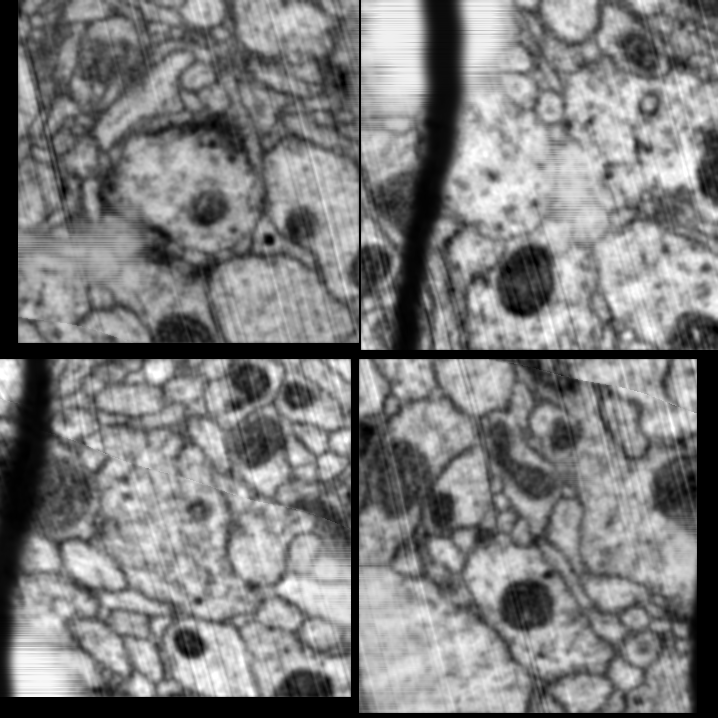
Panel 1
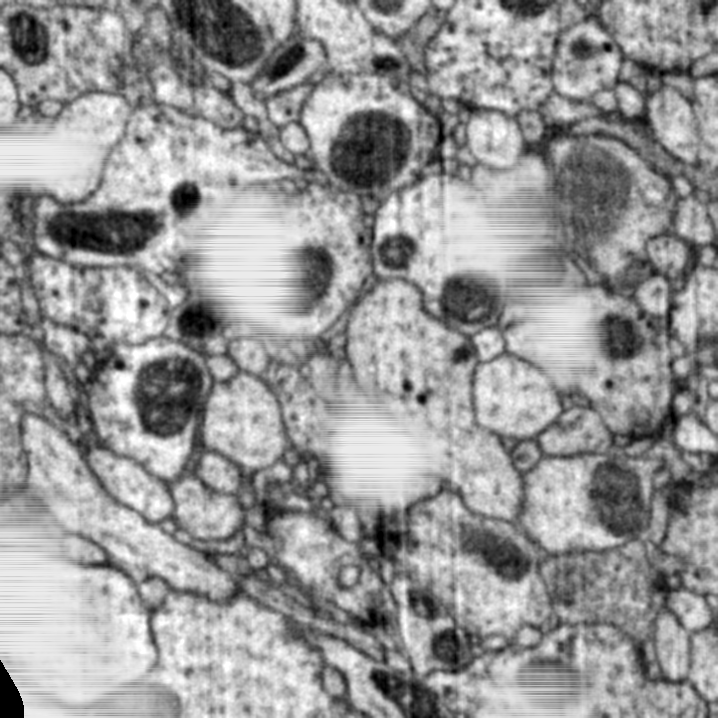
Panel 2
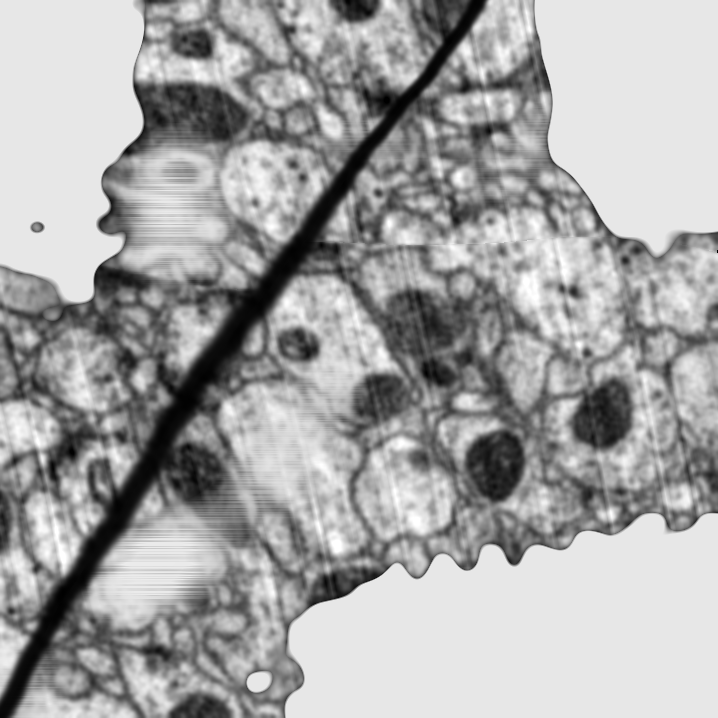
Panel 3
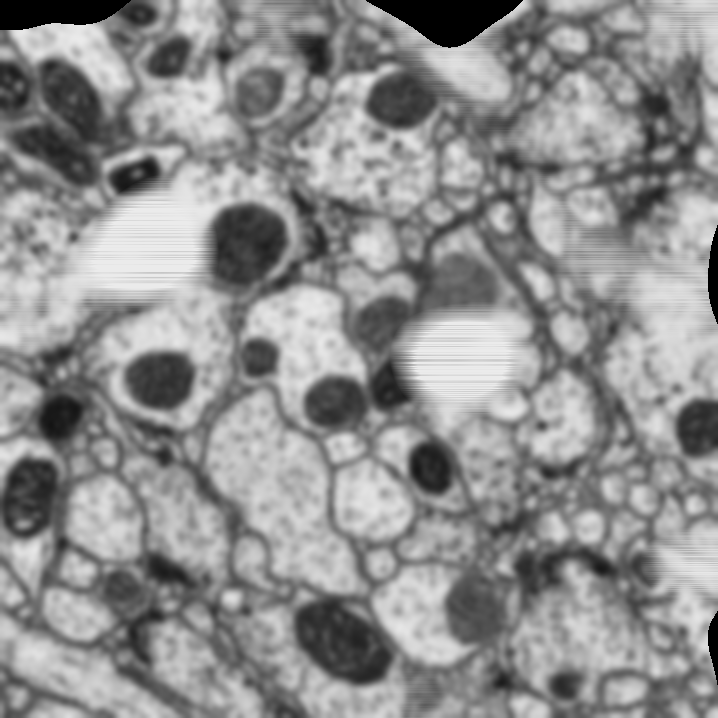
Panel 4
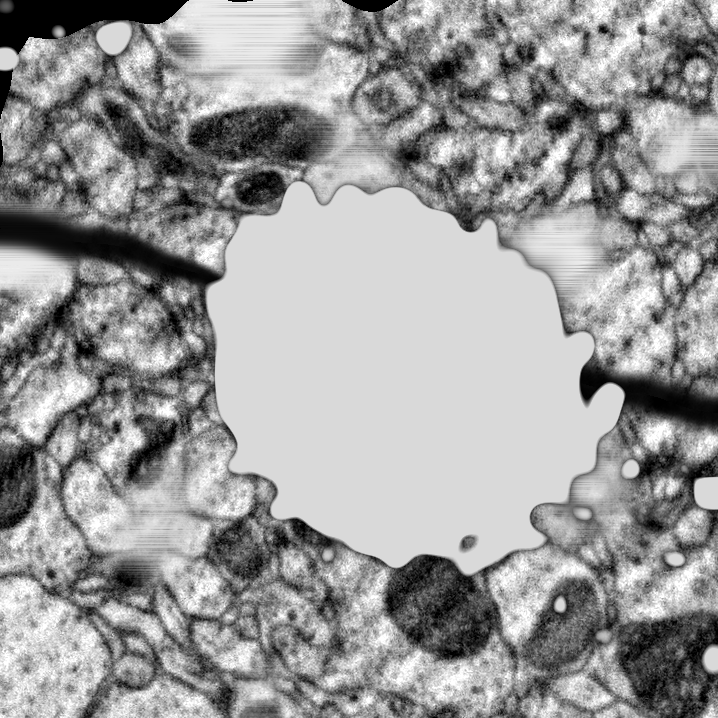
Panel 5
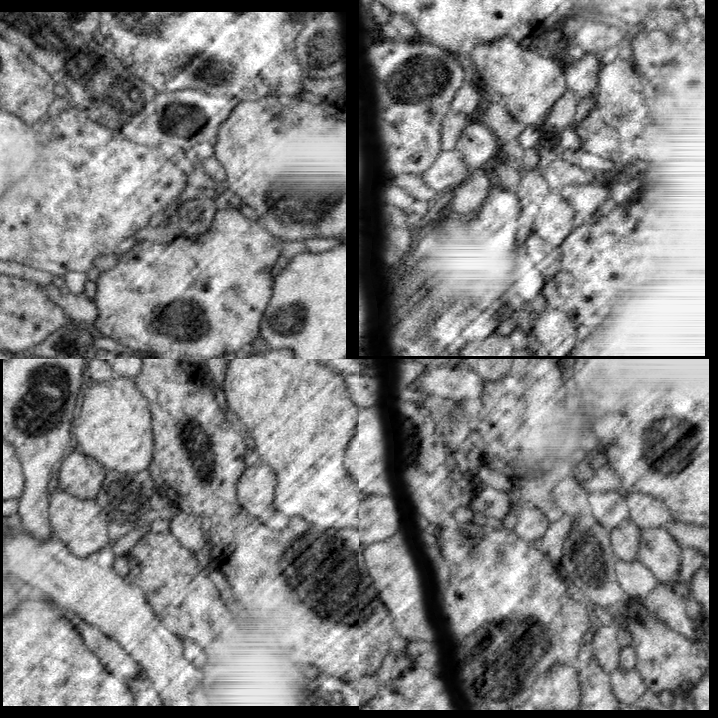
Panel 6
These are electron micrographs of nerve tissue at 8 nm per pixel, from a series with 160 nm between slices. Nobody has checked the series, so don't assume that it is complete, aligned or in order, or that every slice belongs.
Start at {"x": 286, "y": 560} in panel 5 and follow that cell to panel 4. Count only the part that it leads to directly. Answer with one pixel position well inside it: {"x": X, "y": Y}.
{"x": 196, "y": 613}

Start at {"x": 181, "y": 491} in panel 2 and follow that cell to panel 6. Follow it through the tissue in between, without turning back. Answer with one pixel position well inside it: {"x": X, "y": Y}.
{"x": 82, "y": 525}

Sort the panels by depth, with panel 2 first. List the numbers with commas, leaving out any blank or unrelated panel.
2, 4, 6, 5, 3, 1

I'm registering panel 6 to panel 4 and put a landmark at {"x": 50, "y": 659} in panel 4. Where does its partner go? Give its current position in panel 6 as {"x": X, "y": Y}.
{"x": 48, "y": 557}

